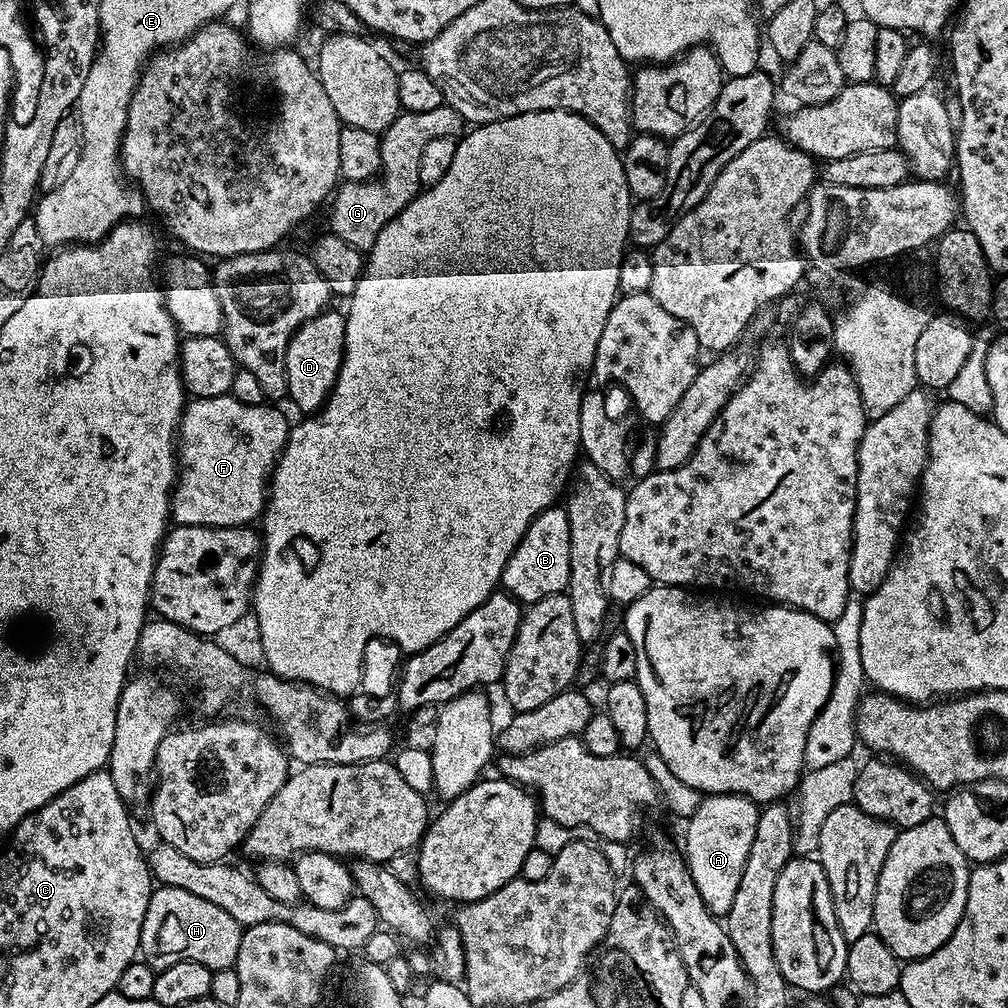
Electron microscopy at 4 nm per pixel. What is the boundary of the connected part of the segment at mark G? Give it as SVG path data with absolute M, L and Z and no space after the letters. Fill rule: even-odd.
M447 104L438 106L438 110L426 110L425 112L401 111L400 115L396 117L396 121L380 136L380 170L378 175L371 180L363 180L357 184L341 183L331 197L332 224L330 224L330 231L338 238L342 238L342 242L350 242L350 246L354 246L360 252L365 254L371 252L382 226L395 220L396 215L416 197L417 192L421 191L422 185L418 178L418 158L422 158L422 149L434 138L459 137L465 128L465 120Z

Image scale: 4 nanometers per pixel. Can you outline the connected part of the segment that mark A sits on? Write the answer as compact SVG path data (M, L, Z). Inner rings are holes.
M708 794L686 820L688 829L684 832L682 847L684 863L708 911L717 918L727 917L730 906L734 906L734 894L738 894L738 882L742 882L742 870L750 854L750 842L754 842L759 817L755 800L735 794Z

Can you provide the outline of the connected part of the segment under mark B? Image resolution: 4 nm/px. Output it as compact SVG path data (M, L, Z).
M553 506L530 522L526 534L518 542L514 554L506 562L500 575L503 591L519 600L521 605L537 604L547 596L561 595L568 587L570 578L570 522L568 509Z

